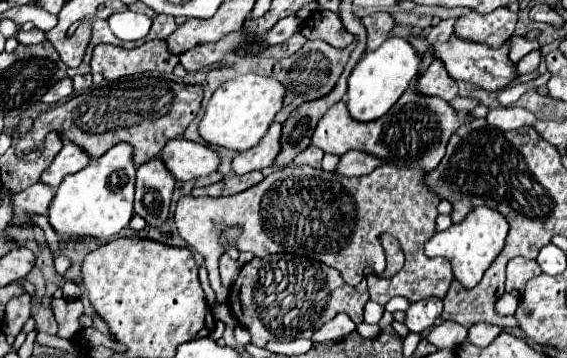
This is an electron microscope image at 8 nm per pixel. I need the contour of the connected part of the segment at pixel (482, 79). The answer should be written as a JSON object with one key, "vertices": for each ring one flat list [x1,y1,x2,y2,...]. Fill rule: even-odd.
{"vertices":[[452,36,450,42,438,44,438,46,434,46,434,50,436,50,436,58,440,58,446,64,446,70,450,72,452,78,472,82,472,84,476,84,484,90,490,90,490,92,498,92,518,80,516,64,508,58,510,44,512,44,512,40,506,40,500,48,492,48,484,42,472,42,472,40]]}

